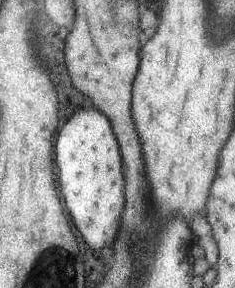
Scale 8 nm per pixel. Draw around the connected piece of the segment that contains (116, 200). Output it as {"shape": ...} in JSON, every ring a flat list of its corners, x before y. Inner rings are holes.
{"shape":[[76,108,72,116,56,132,54,160,56,160,54,170,58,171,58,184,60,184,64,206,80,236,94,250,110,246,120,228,120,214,122,214,125,200,125,183,118,144,106,116,100,114,96,108]]}

